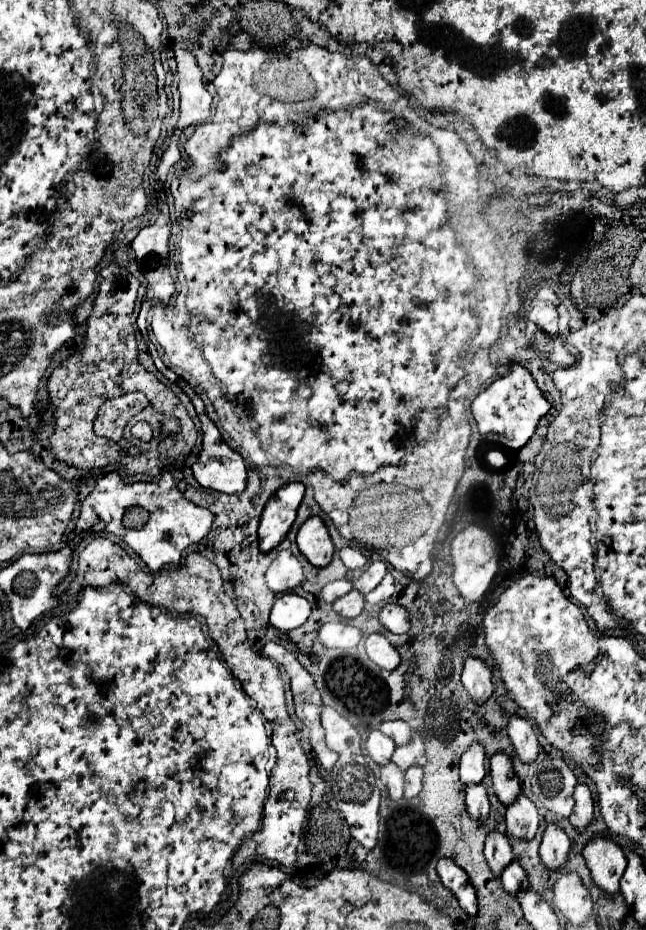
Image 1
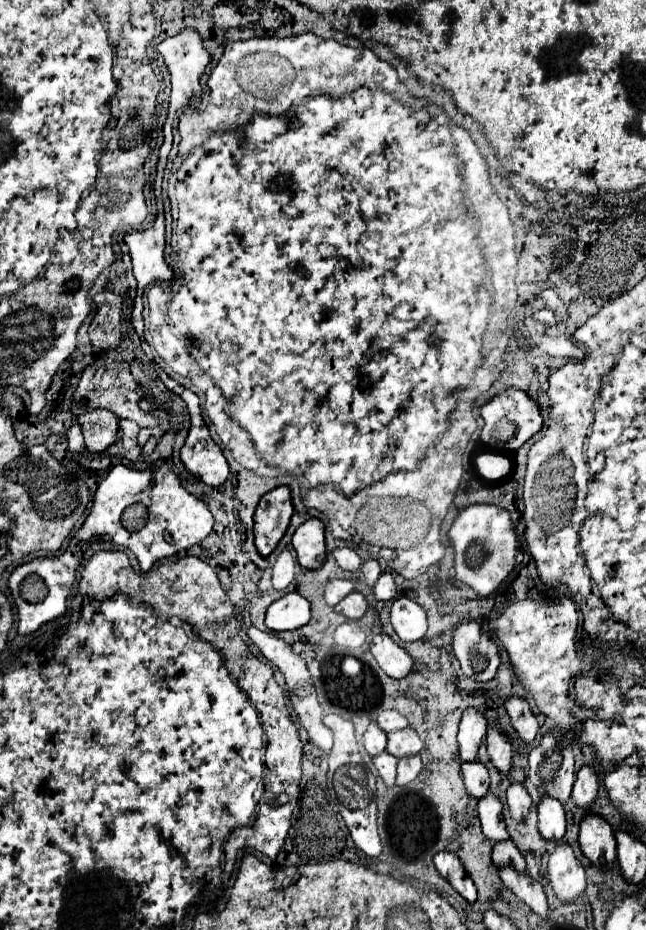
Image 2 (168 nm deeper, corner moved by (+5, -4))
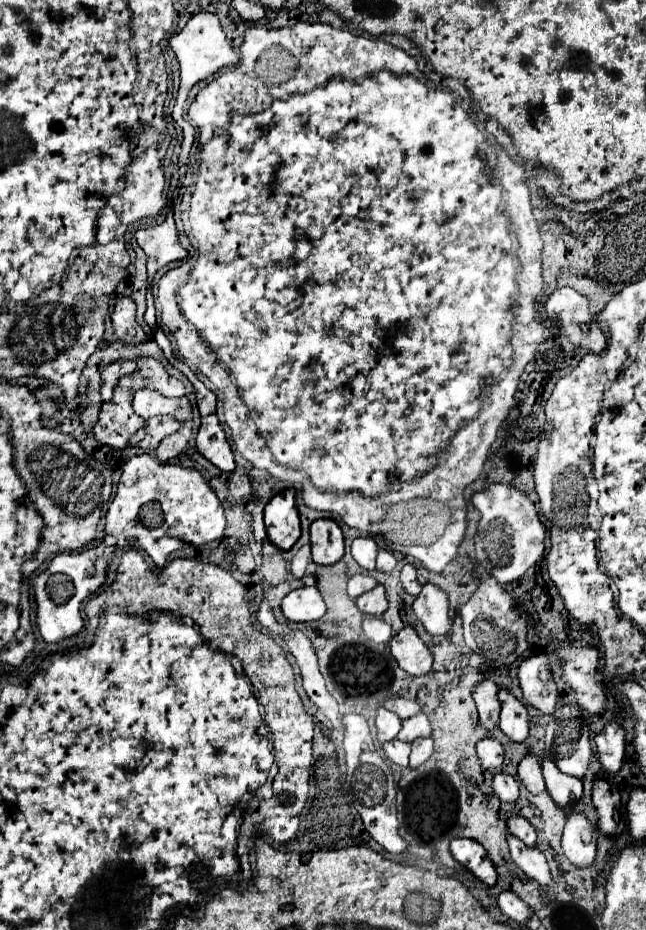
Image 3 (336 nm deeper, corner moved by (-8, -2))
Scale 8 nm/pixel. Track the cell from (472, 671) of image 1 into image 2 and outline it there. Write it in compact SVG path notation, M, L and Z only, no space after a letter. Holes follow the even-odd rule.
M461 619L453 629L453 653L467 677L489 681L499 667L499 647L489 631L473 619Z

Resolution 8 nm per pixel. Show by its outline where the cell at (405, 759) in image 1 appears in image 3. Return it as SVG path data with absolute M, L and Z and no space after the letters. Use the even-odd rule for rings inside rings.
M420 711L418 715L402 721L402 729L400 729L400 733L398 733L398 739L400 739L400 741L406 741L406 743L412 743L414 739L430 737L430 735L432 735L432 729L430 729L428 717Z

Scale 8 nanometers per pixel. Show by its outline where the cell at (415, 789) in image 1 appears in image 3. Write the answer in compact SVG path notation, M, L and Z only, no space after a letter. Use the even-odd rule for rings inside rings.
M418 739L412 743L412 755L410 755L410 767L418 769L428 757L432 755L432 739Z

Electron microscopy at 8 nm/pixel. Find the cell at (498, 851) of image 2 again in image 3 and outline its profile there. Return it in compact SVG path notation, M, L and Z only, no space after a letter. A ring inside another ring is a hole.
M520 815L508 817L508 831L516 839L524 841L524 845L536 845L536 831L524 817L520 817Z

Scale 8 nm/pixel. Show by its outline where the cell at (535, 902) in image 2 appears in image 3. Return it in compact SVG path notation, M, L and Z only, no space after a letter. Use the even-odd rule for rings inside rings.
M508 835L508 845L510 845L510 855L512 855L512 861L518 865L518 869L522 869L532 881L548 887L552 885L552 875L550 875L550 869L548 869L548 863L546 863L546 857L544 853L534 847L526 847L522 841L518 841L516 837Z

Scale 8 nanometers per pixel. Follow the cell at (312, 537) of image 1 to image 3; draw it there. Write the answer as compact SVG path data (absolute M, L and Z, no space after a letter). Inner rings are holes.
M318 519L310 525L312 559L318 565L334 565L344 555L344 537L334 519Z

